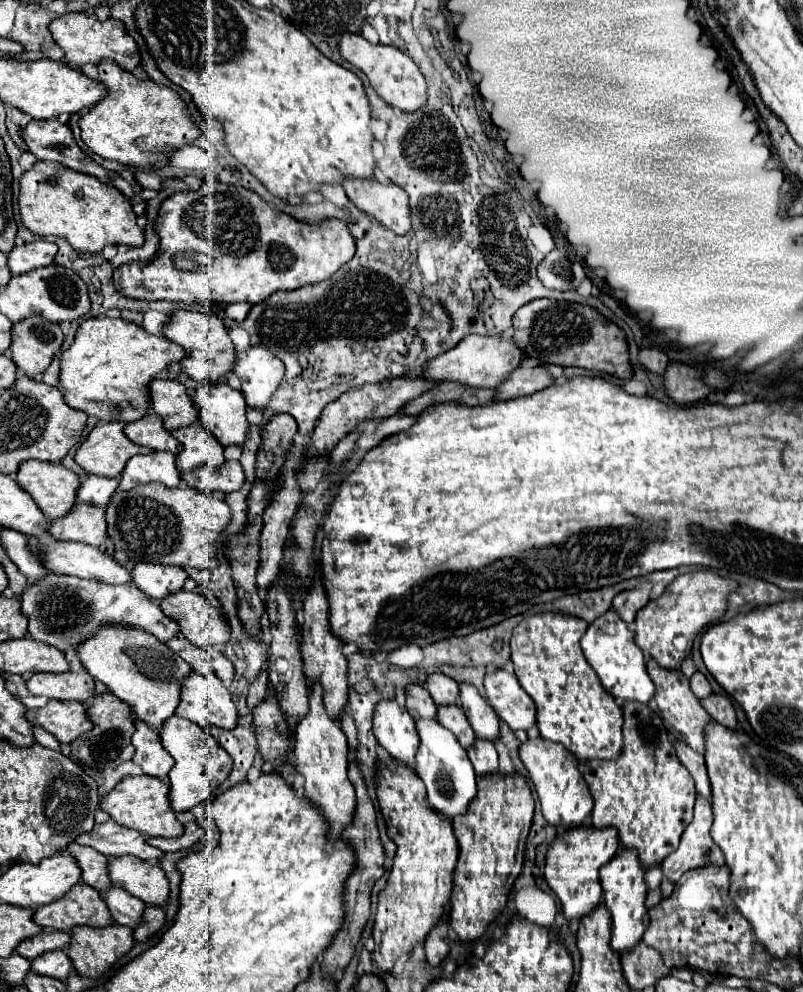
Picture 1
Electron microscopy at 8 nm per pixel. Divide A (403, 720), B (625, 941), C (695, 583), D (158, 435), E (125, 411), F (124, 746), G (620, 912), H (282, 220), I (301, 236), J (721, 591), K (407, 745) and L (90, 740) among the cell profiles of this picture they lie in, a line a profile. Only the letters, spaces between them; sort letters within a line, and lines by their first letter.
A K
B G
C J
D
E
F L
H I

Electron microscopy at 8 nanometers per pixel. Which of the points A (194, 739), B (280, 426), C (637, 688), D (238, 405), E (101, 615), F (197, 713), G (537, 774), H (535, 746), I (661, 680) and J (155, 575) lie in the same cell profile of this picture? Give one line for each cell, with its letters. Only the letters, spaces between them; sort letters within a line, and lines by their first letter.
A
B
C
D
E
F
G H
I
J

